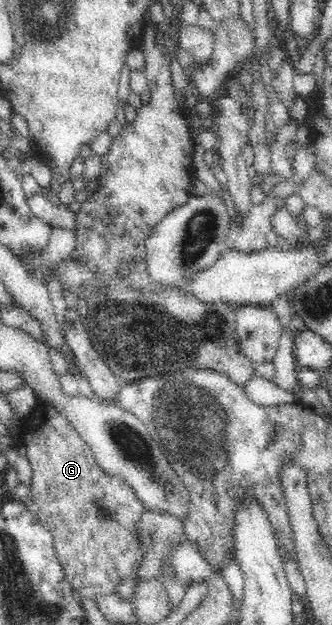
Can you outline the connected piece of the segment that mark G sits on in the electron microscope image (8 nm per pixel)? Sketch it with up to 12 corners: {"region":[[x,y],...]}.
{"region":[[56,407],[21,420],[24,505],[77,595],[117,593],[146,508]]}

